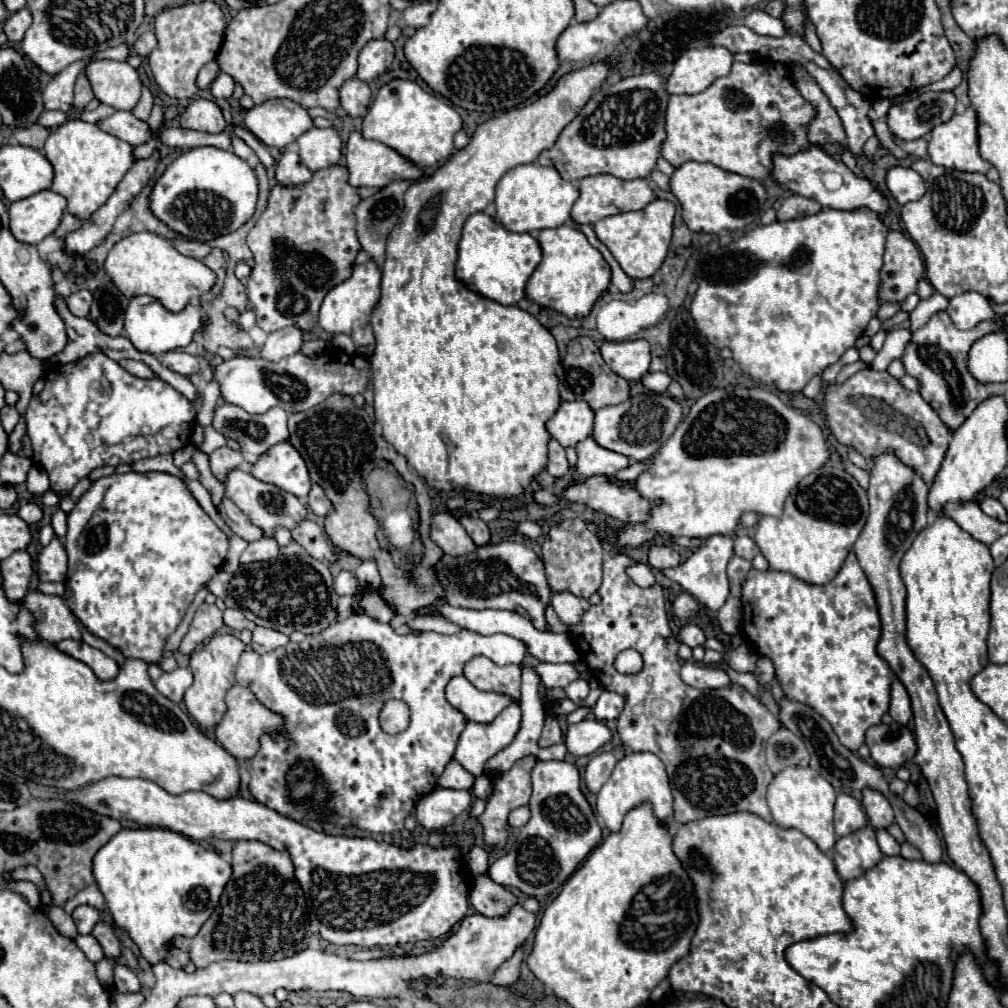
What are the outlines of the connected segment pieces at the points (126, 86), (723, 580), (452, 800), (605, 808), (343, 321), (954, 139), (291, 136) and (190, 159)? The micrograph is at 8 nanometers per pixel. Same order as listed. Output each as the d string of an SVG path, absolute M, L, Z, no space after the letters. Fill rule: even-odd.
M94 60L86 66L86 78L96 98L116 110L132 110L140 98L140 78L128 62Z
M710 536L708 542L704 546L700 546L684 564L680 564L676 568L666 568L666 570L660 570L660 572L664 576L668 576L670 580L678 582L692 596L696 596L708 610L718 612L730 596L726 566L728 566L732 556L734 556L734 542L732 542L730 536Z
M436 788L416 804L416 818L424 828L444 828L470 806L468 790Z
M630 752L624 758L620 758L612 776L600 788L596 798L598 798L596 800L596 812L604 818L606 828L612 832L622 826L626 812L632 810L636 804L642 804L642 802L652 802L654 814L662 822L668 822L672 816L672 792L670 792L668 774L664 770L662 760L652 752Z
M370 260L368 266L360 264L360 266L352 266L352 276L344 282L340 282L338 286L334 286L322 306L320 306L320 314L318 314L318 326L324 328L330 334L348 334L352 336L356 346L368 346L370 352L374 350L374 334L372 334L372 324L370 324L370 316L372 310L376 308L380 300L380 270L378 266L374 266L374 262Z
M968 106L962 114L954 114L948 122L930 132L928 156L934 164L964 172L988 172L990 162L978 154L976 114Z
M272 98L246 110L244 122L260 142L280 150L312 128L308 112L286 98Z
M214 146L192 148L168 164L156 180L148 204L152 214L170 230L198 242L210 242L218 236L238 230L256 208L258 180L252 168L230 150Z

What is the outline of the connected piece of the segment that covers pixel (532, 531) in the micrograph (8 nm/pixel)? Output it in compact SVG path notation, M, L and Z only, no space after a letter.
M532 520L518 522L516 524L516 530L520 530L526 538L532 538L532 540L536 540L536 538L540 538L544 534L544 528L538 522L532 522Z

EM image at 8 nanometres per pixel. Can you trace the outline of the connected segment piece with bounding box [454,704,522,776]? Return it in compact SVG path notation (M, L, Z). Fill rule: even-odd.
M519 705L504 708L492 722L470 722L460 734L454 760L458 760L468 772L480 776L486 760L512 742L520 728L522 711ZM492 748L492 752L490 752Z

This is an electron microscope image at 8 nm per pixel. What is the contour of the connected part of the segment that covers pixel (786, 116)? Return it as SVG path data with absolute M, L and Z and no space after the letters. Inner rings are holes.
M734 62L728 76L718 78L694 96L670 96L666 108L666 138L660 154L674 168L688 162L712 162L740 176L766 180L772 154L794 154L810 146L806 126L816 110L796 90L790 70L780 62Z

